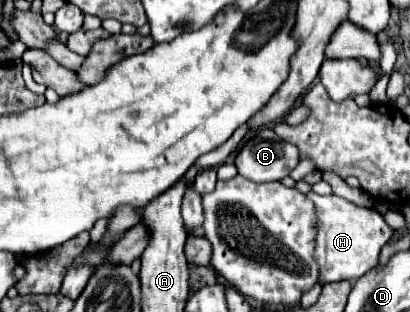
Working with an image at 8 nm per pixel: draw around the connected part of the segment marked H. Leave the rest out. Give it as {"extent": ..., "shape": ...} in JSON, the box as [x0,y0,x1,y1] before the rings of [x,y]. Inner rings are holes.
{"extent":[306,193,394,283],"shape":[[[308,193],[306,197],[312,199],[314,211],[316,211],[316,247],[314,247],[314,261],[320,269],[320,281],[332,283],[332,281],[356,281],[366,273],[366,269],[372,269],[378,265],[380,249],[390,241],[394,235],[394,229],[386,225],[382,215],[374,209],[358,207],[338,195],[318,195]]]}

